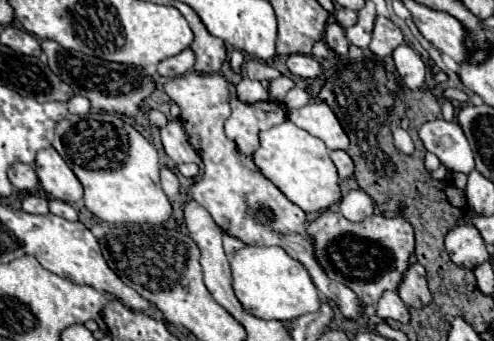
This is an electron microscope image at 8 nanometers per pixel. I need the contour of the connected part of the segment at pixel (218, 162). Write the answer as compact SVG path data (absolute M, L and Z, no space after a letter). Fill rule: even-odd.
M187 72L183 76L169 78L163 88L167 96L181 106L181 124L187 132L191 146L201 156L205 166L201 180L191 186L189 198L197 200L203 208L207 208L207 212L213 216L215 224L223 232L239 238L247 246L281 246L291 258L299 260L309 270L321 296L333 302L345 318L359 320L363 316L365 304L357 298L353 290L329 280L317 264L313 256L313 242L305 232L305 212L289 202L273 182L261 176L253 160L249 156L241 156L241 152L237 152L237 146L225 136L223 124L231 112L229 86L225 78L221 78L219 74Z

